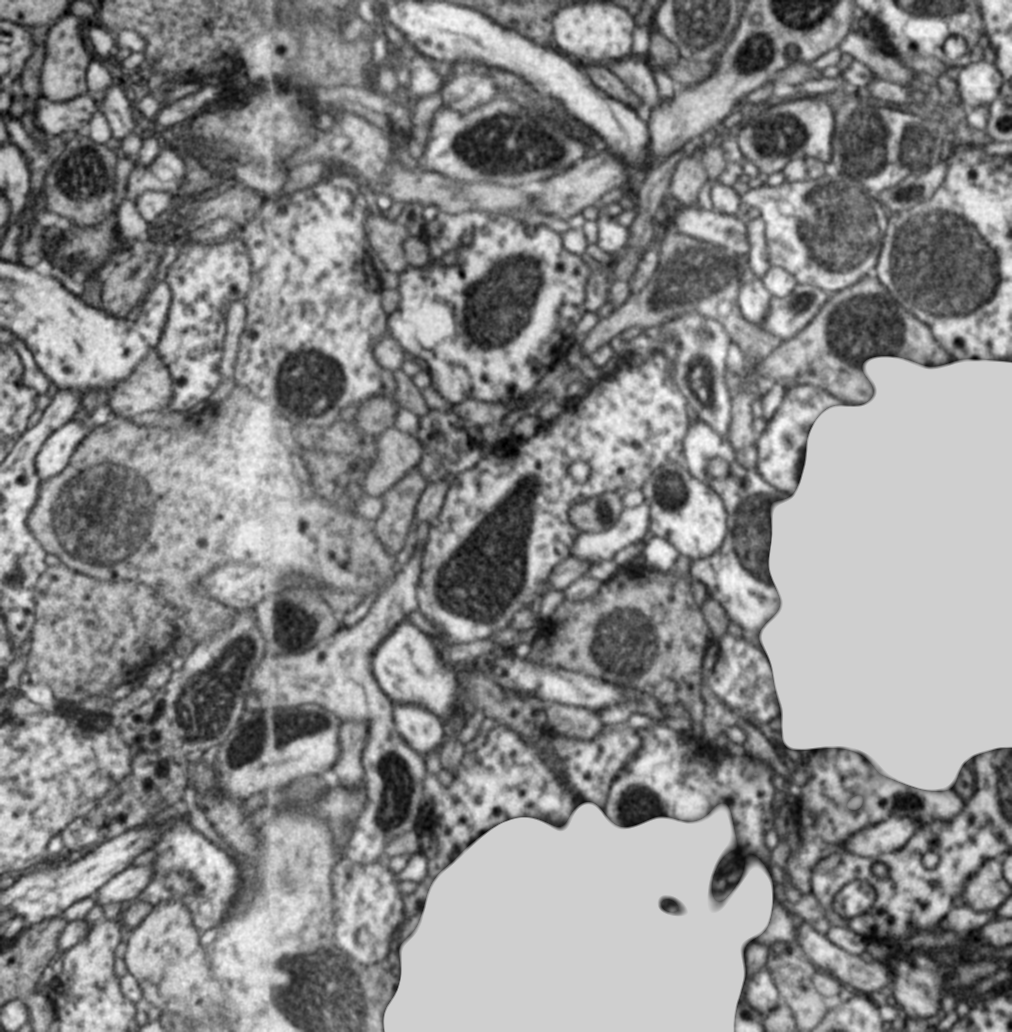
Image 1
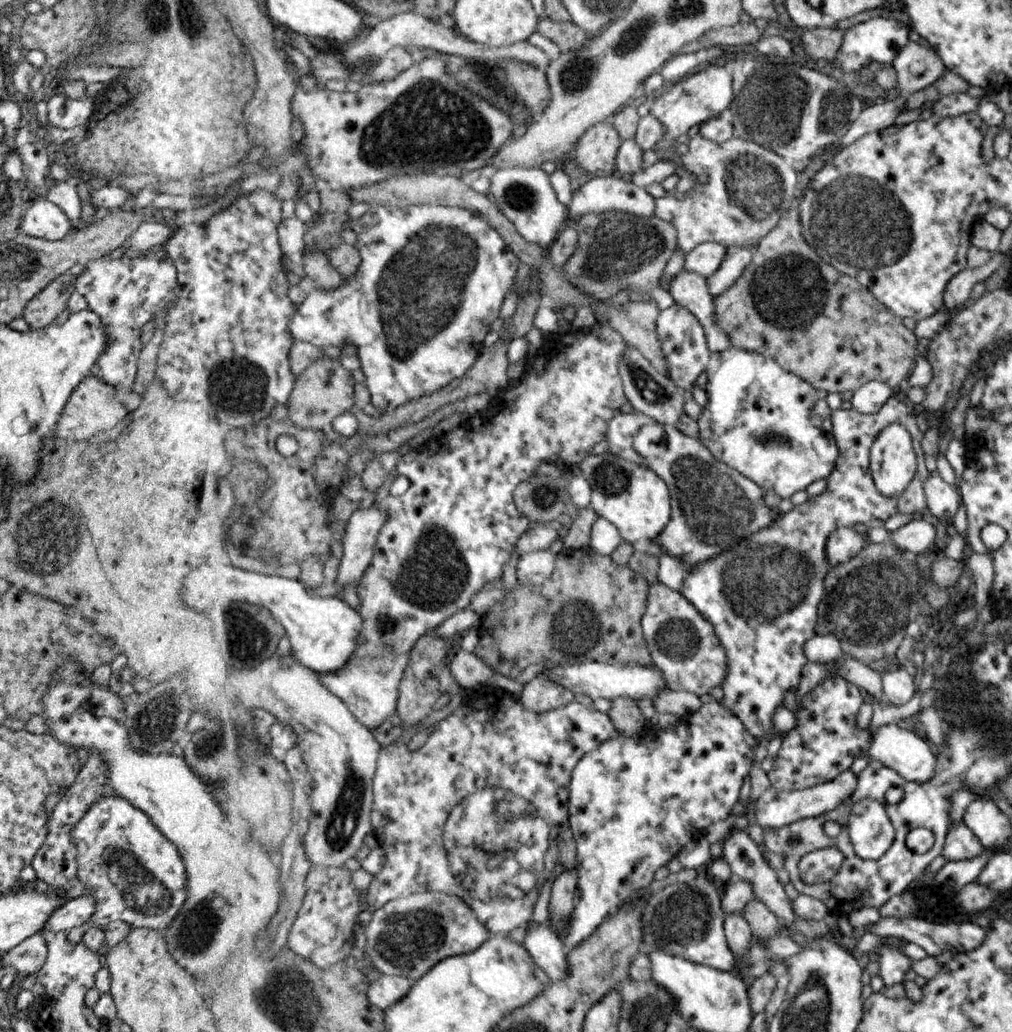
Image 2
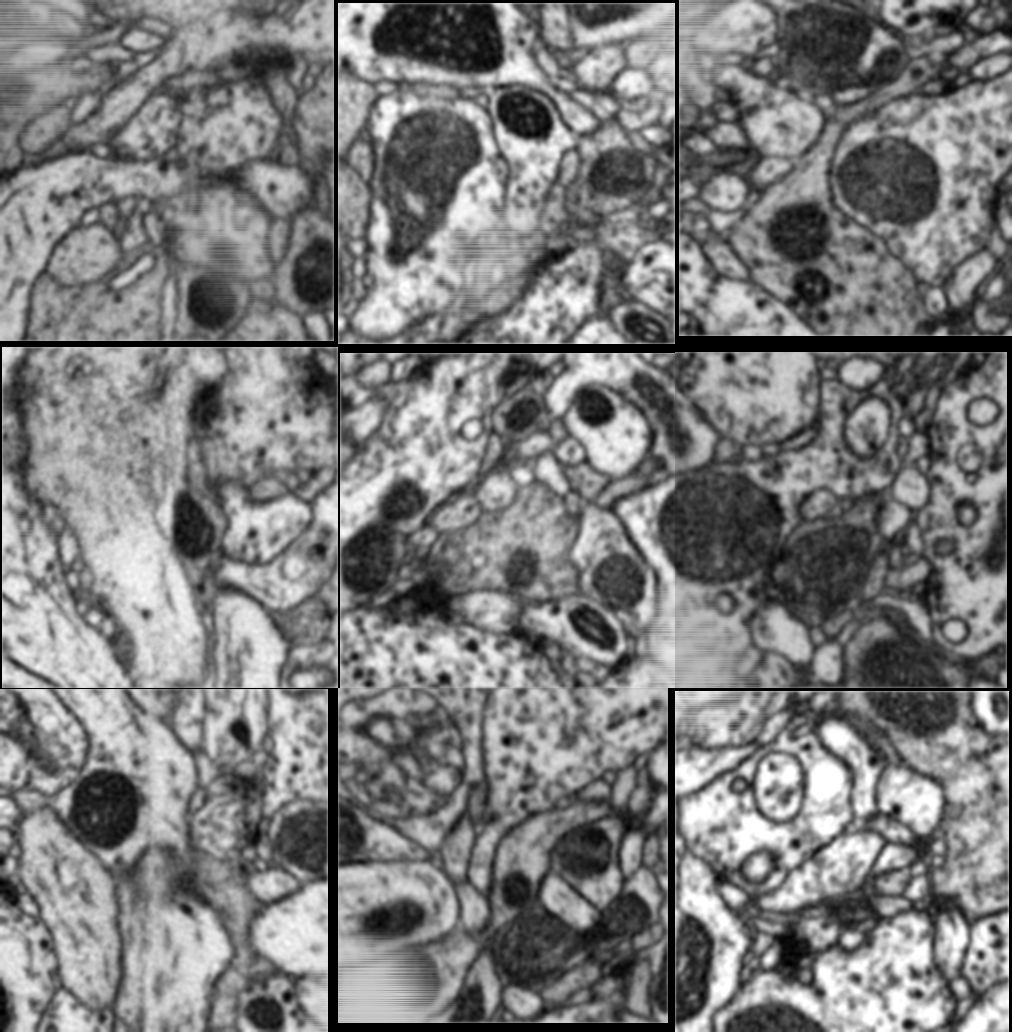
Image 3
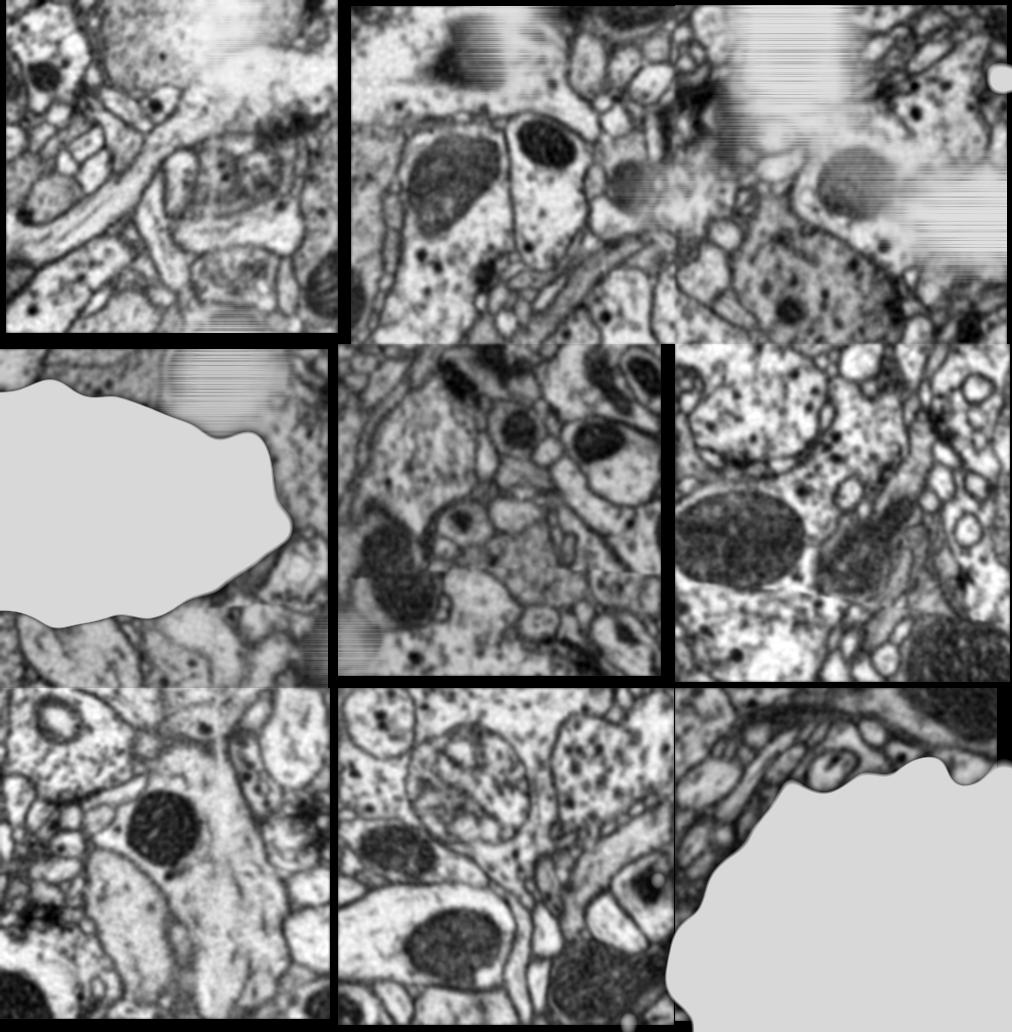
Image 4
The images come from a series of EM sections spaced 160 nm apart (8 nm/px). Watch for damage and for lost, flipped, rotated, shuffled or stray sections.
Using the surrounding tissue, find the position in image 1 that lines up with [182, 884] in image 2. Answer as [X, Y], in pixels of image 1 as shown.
[211, 872]

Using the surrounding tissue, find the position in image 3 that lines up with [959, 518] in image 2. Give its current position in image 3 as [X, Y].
[923, 506]

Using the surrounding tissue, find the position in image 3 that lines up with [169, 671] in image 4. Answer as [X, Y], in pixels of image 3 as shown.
[117, 632]

